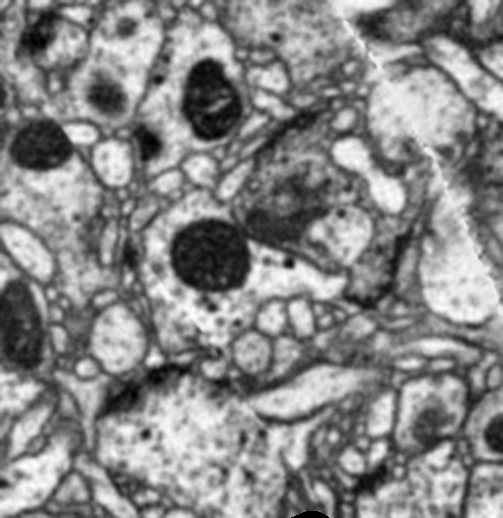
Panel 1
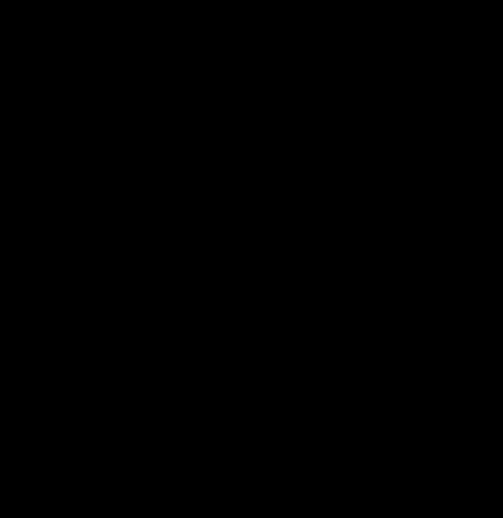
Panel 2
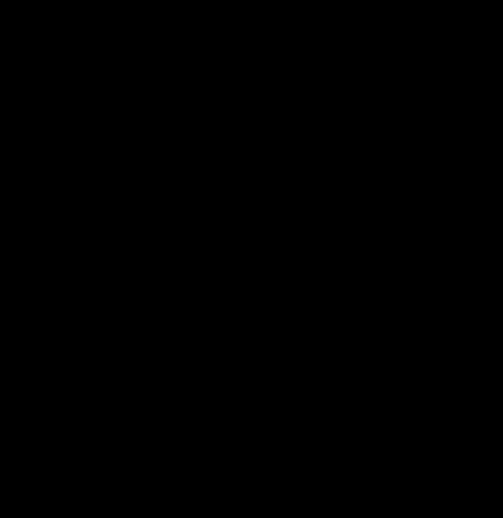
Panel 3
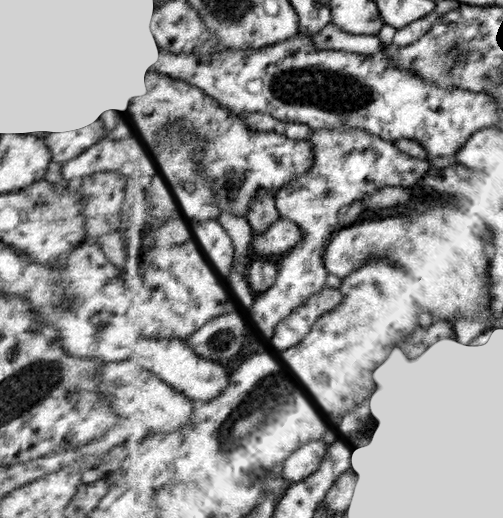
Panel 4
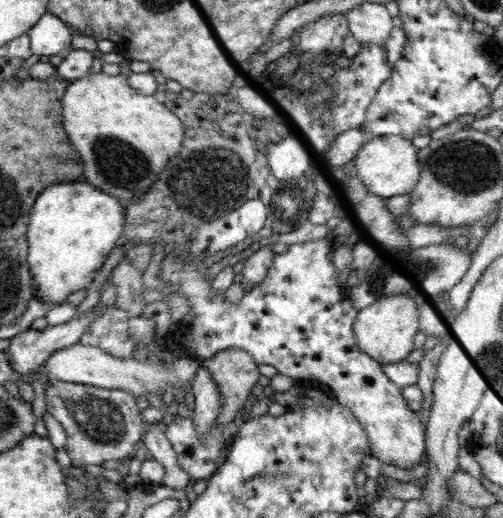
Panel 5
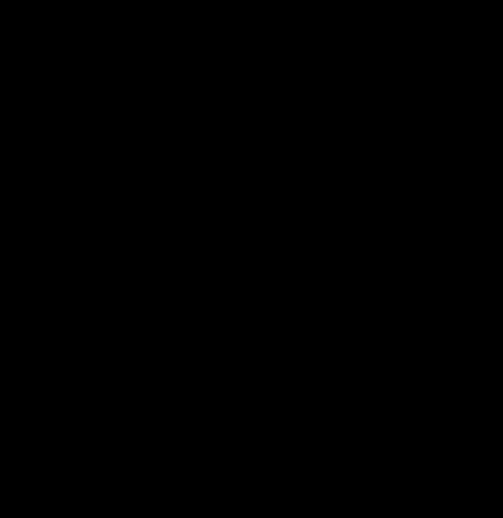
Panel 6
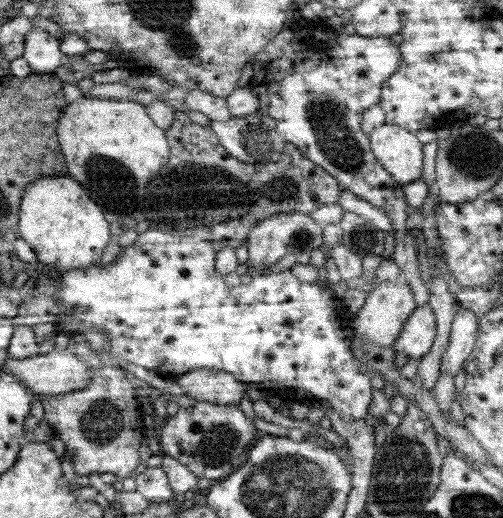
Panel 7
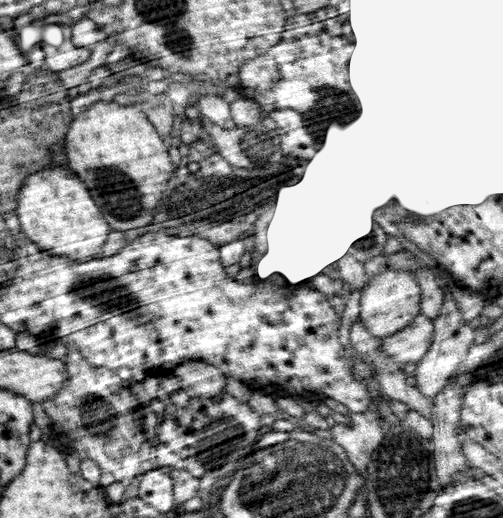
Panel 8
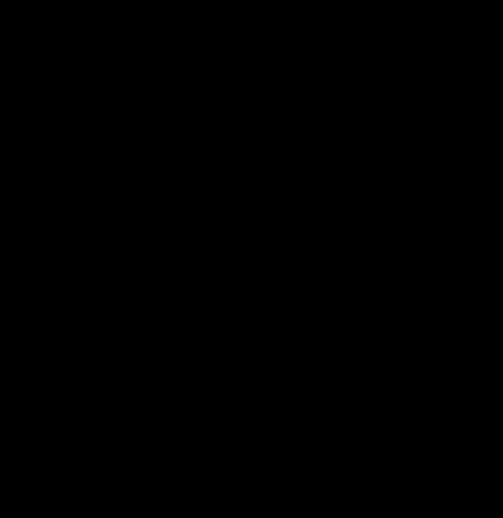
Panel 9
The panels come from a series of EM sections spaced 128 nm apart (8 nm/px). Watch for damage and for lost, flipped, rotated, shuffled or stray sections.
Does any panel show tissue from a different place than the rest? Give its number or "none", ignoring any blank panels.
4

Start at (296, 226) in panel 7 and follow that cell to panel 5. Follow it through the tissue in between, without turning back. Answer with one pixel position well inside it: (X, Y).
(256, 267)

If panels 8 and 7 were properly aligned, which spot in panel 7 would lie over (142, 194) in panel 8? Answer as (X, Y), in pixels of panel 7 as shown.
(141, 187)

